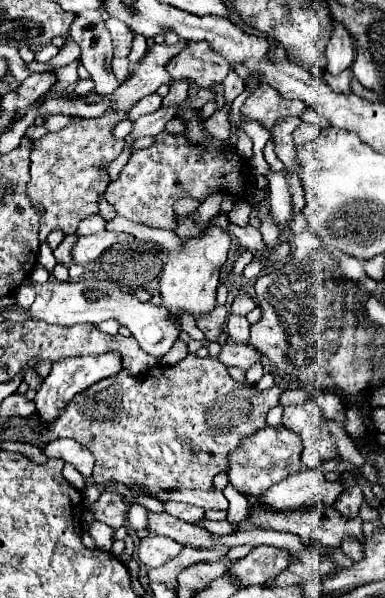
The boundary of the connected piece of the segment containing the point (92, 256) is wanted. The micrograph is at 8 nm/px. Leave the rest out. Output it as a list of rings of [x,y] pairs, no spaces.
[[[108,229],[94,233],[94,235],[88,235],[88,237],[80,237],[72,249],[72,259],[80,265],[96,261],[110,245],[118,243],[120,239],[122,239],[120,233],[112,233]]]

